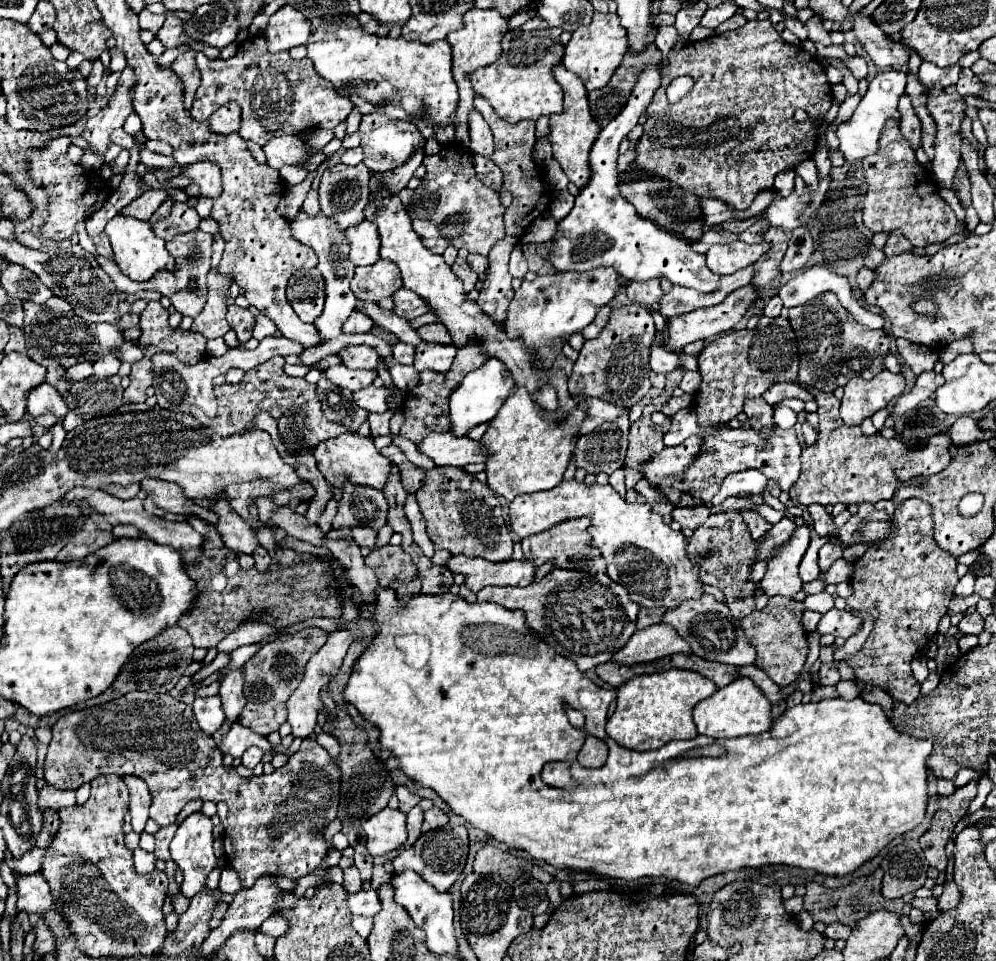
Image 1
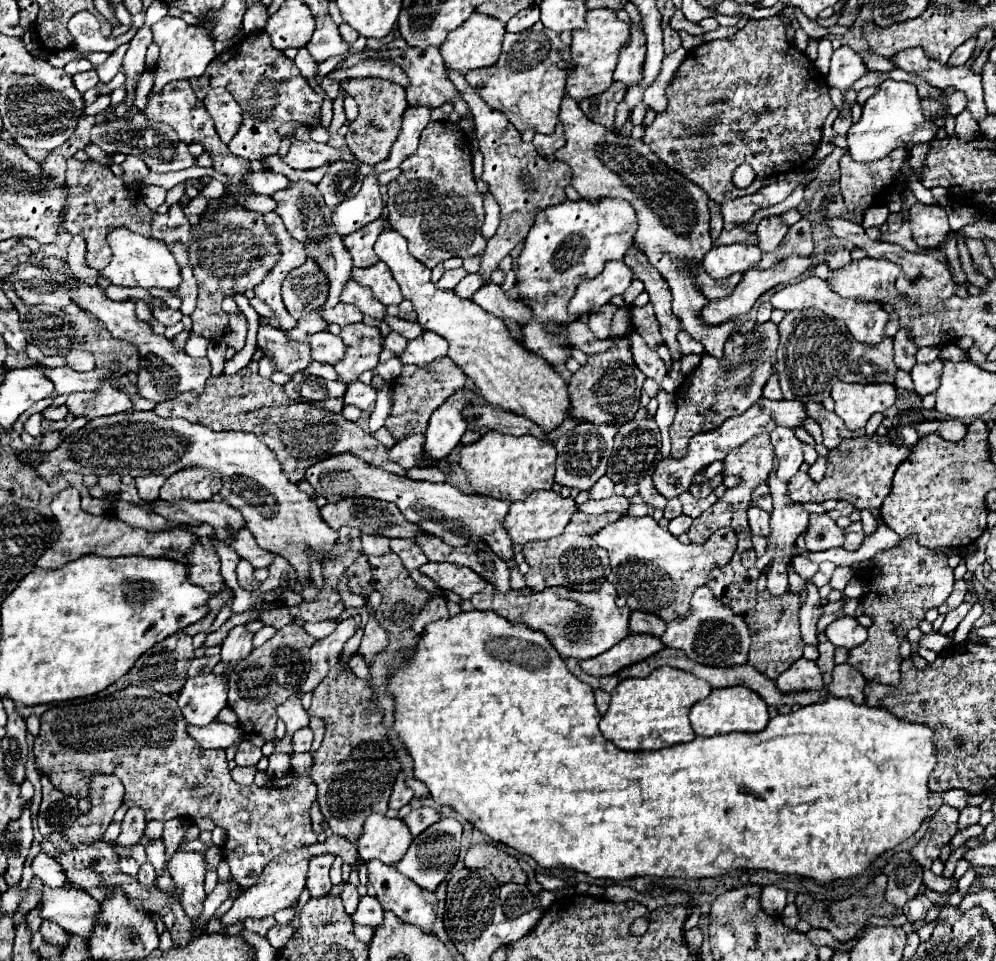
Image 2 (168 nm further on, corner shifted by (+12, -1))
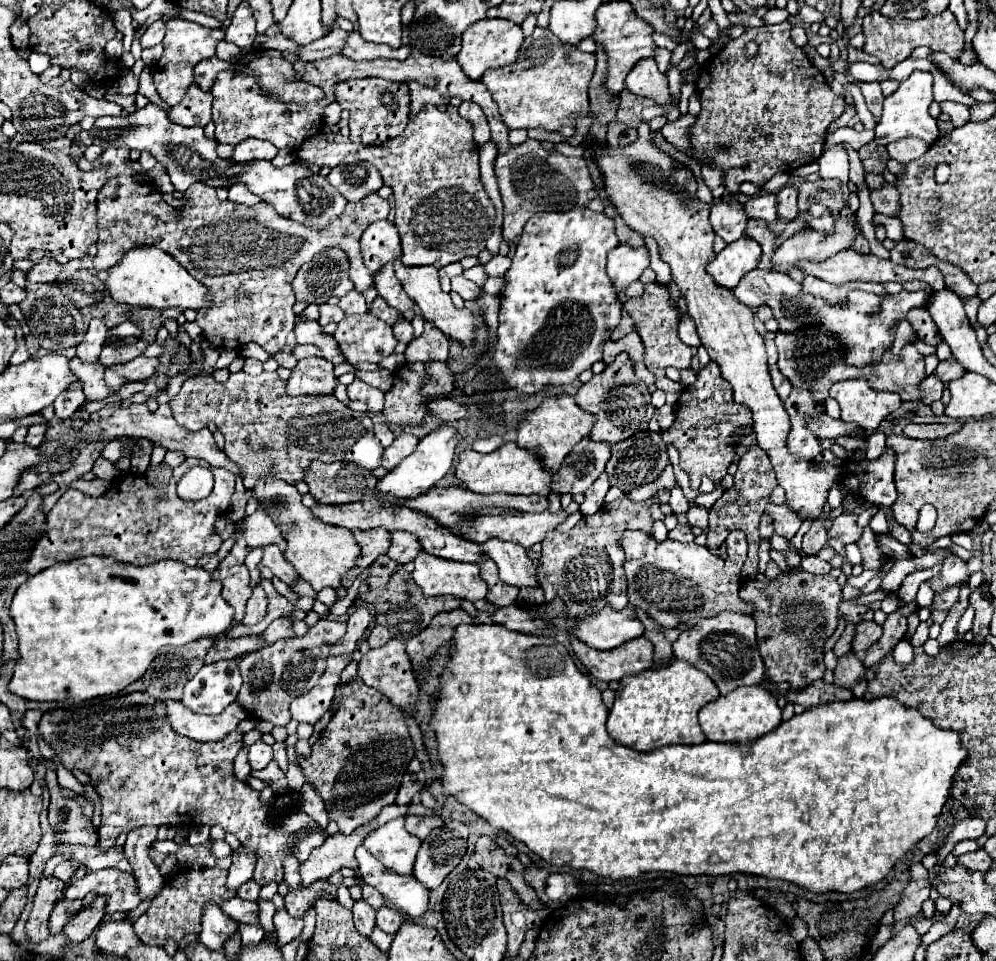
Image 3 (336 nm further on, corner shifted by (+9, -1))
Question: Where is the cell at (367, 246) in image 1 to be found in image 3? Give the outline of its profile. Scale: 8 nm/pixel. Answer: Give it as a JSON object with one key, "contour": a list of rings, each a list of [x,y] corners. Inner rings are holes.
{"contour":[[[379,220],[371,224],[363,236],[361,236],[361,254],[365,260],[365,266],[371,272],[377,272],[387,262],[401,256],[401,242],[399,232],[393,222]]]}

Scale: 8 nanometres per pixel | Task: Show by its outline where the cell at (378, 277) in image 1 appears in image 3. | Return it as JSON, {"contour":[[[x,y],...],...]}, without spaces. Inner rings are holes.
{"contour":[[[387,264],[383,266],[379,272],[373,274],[373,280],[375,280],[375,288],[379,292],[379,296],[393,308],[405,312],[409,308],[413,308],[415,304],[409,300],[409,296],[405,294],[403,286],[399,284],[399,280],[395,278],[395,272],[393,272],[393,264]]]}

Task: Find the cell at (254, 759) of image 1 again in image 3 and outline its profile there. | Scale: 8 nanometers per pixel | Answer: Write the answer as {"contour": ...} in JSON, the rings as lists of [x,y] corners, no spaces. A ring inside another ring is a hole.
{"contour":[[[261,740],[249,746],[249,764],[251,764],[253,770],[261,770],[261,768],[265,768],[265,766],[271,762],[271,758],[273,758],[273,750],[271,750],[271,746],[263,744]]]}

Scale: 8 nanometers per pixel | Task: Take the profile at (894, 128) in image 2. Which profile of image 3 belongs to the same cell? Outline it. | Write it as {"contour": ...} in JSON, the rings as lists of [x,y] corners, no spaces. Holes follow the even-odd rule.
{"contour":[[[913,72],[901,86],[885,98],[883,102],[883,114],[881,120],[875,126],[875,142],[879,146],[887,146],[891,142],[903,140],[903,138],[919,138],[927,144],[935,142],[939,138],[937,120],[929,116],[929,104],[933,102],[933,76],[929,72]]]}

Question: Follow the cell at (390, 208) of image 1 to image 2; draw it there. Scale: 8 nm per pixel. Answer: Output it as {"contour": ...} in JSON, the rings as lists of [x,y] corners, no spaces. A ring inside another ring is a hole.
{"contour":[[[386,226],[374,250],[400,284],[402,296],[412,302],[420,326],[448,340],[448,356],[476,384],[488,404],[532,420],[546,434],[570,418],[570,394],[562,376],[558,376],[544,358],[534,356],[520,342],[512,340],[500,318],[484,312],[478,304],[472,304],[472,300],[458,298],[452,290],[438,290],[430,280],[430,270],[408,252],[406,240],[390,226]]]}

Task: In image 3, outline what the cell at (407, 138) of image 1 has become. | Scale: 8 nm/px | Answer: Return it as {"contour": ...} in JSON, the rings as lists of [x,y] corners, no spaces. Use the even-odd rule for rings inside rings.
{"contour":[[[365,78],[365,80],[345,80],[337,84],[335,98],[341,108],[351,112],[349,128],[351,142],[359,144],[383,144],[393,140],[403,132],[409,122],[409,88],[401,82],[389,82],[381,78]]]}

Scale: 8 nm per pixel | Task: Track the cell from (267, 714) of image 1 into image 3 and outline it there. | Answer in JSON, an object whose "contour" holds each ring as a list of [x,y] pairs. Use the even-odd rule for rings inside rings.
{"contour":[[[321,618],[315,626],[307,630],[305,636],[281,638],[263,650],[243,656],[239,662],[243,686],[239,690],[237,704],[243,706],[247,714],[257,720],[267,720],[273,726],[285,726],[291,720],[289,704],[297,696],[313,688],[313,684],[325,670],[325,658],[329,654],[329,646],[341,640],[343,634],[345,634],[345,622]]]}

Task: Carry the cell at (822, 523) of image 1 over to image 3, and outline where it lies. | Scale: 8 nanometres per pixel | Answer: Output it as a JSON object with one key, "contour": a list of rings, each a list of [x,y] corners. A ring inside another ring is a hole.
{"contour":[[[841,514],[841,516],[833,518],[833,526],[827,530],[827,536],[829,538],[839,538],[843,544],[857,542],[863,528],[859,528],[855,522],[857,522],[857,516]]]}

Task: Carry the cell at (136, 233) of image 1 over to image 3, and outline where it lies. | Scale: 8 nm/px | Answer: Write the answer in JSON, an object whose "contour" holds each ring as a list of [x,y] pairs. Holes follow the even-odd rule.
{"contour":[[[135,246],[127,250],[119,264],[115,264],[115,268],[109,268],[105,286],[113,300],[135,308],[155,306],[159,310],[165,310],[169,306],[179,306],[181,310],[199,310],[211,304],[211,298],[201,282],[197,282],[171,254],[151,246]]]}

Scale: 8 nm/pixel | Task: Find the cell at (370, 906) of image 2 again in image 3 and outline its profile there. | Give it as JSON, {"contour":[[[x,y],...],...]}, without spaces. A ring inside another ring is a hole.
{"contour":[[[381,906],[375,912],[377,912],[377,928],[381,928],[387,934],[395,934],[399,930],[399,926],[403,924],[403,918],[395,908]]]}

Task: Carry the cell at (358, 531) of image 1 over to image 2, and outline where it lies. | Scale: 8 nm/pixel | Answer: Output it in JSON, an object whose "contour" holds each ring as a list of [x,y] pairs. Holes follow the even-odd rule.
{"contour":[[[362,534],[362,540],[364,540],[364,552],[366,554],[386,554],[390,552],[390,540],[384,538],[384,536],[368,536],[368,534]]]}

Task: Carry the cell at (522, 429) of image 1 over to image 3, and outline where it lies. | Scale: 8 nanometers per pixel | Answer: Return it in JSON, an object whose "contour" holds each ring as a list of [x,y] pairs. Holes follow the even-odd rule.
{"contour":[[[505,442],[501,448],[489,454],[481,454],[475,450],[465,450],[459,454],[459,462],[455,466],[455,476],[471,490],[477,494],[495,494],[495,492],[505,492],[505,494],[537,494],[537,496],[547,496],[551,492],[551,482],[553,474],[543,468],[541,458],[525,448],[519,448],[515,442]]]}

